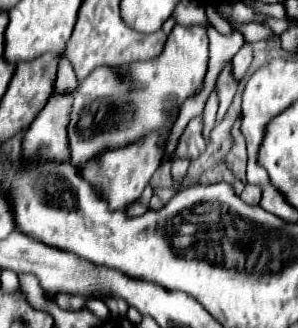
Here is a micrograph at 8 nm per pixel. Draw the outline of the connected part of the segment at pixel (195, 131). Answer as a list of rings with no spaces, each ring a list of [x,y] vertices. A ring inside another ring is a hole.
[[[194,117],[190,119],[186,131],[182,133],[180,141],[178,141],[178,149],[176,149],[176,155],[178,157],[190,157],[190,159],[196,159],[200,157],[200,153],[204,153],[206,149],[206,141],[202,137],[202,117]]]

